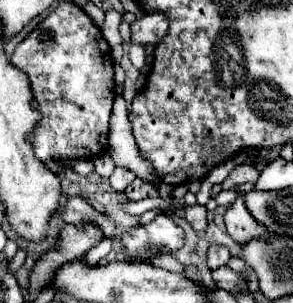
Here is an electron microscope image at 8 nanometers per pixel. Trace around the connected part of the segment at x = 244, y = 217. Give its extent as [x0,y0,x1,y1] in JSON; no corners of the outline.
[224,195,268,243]

